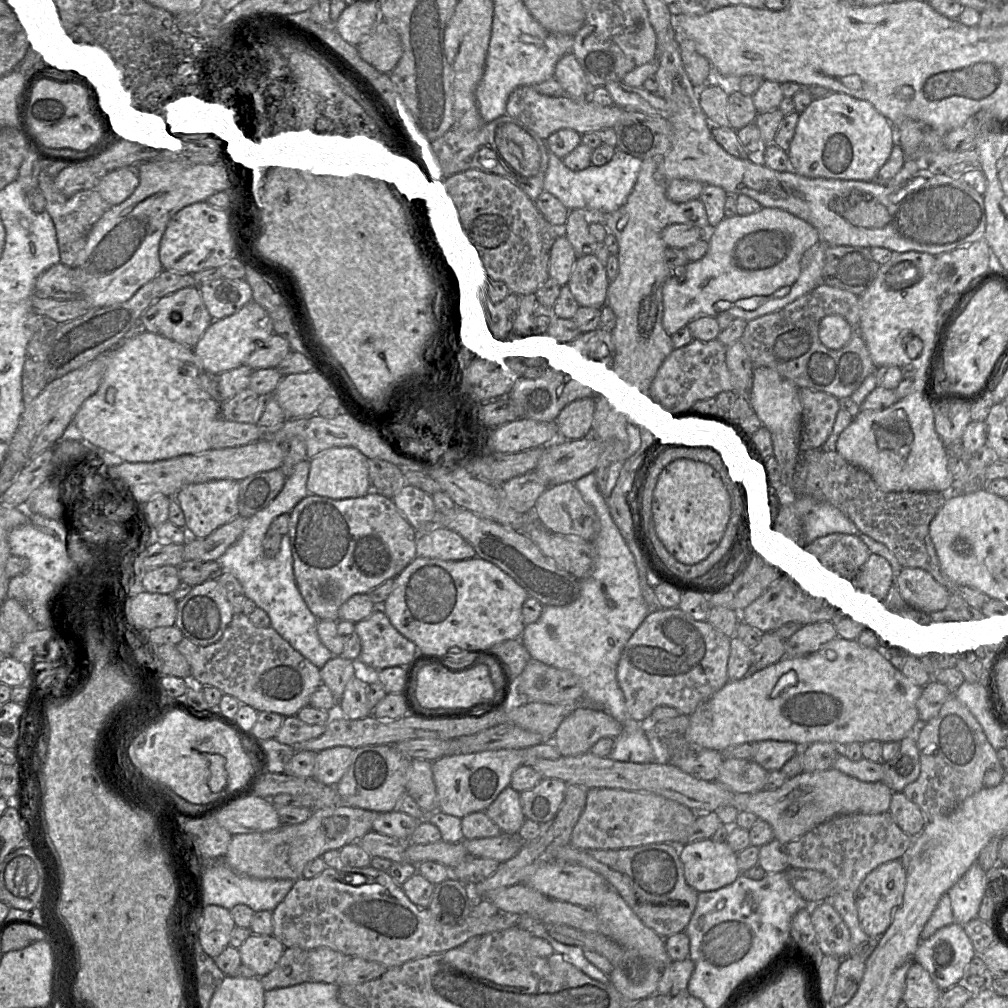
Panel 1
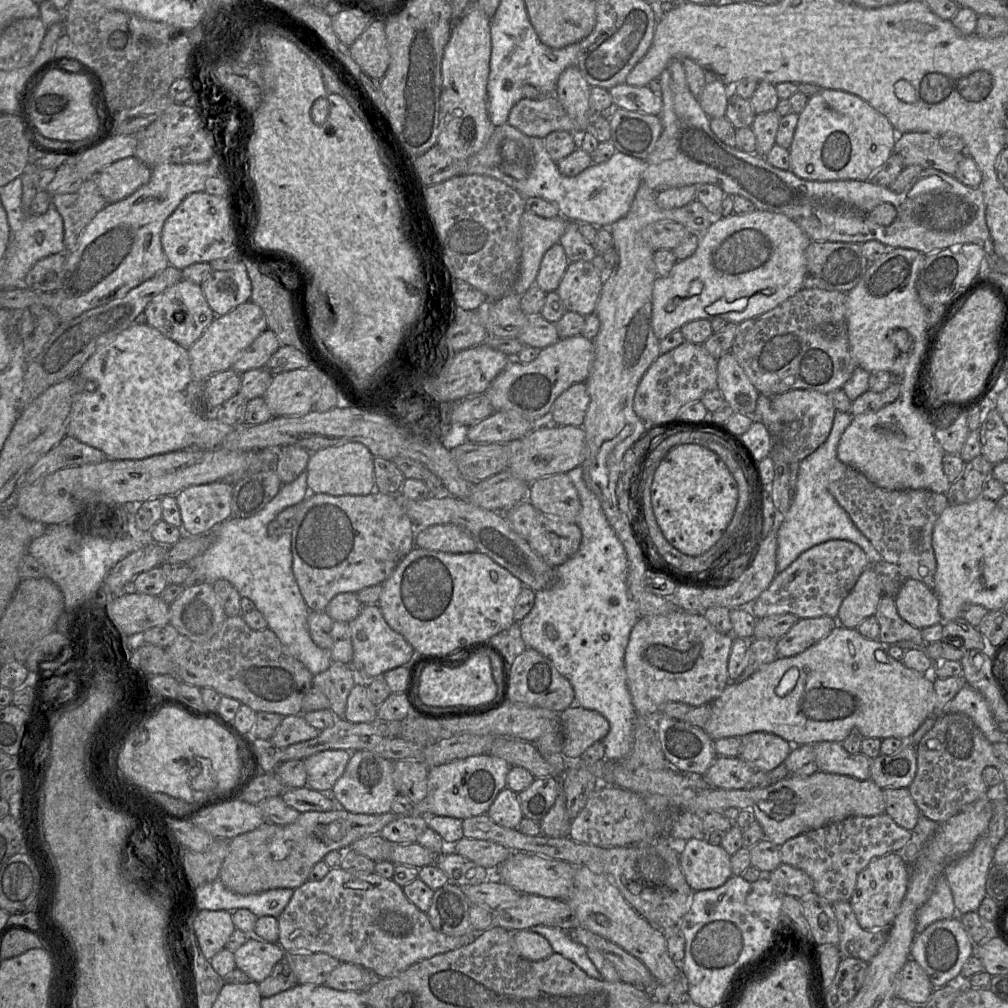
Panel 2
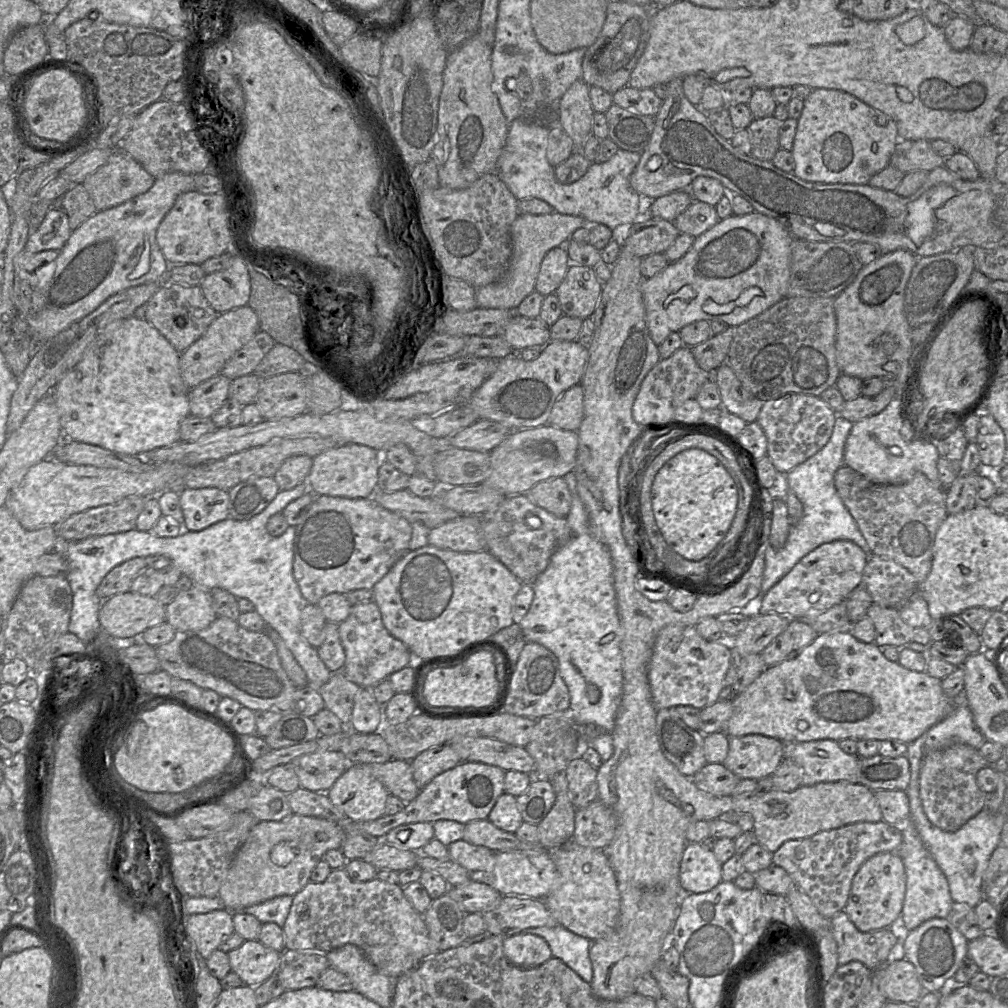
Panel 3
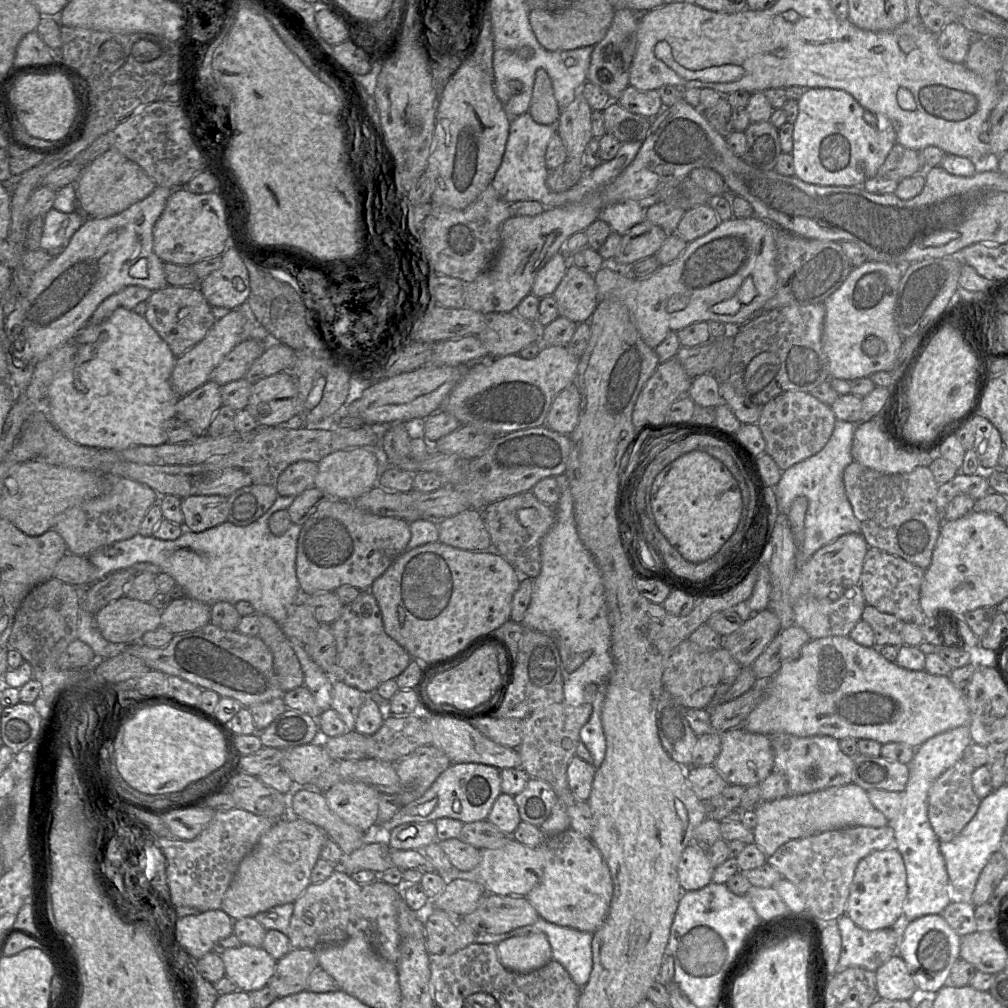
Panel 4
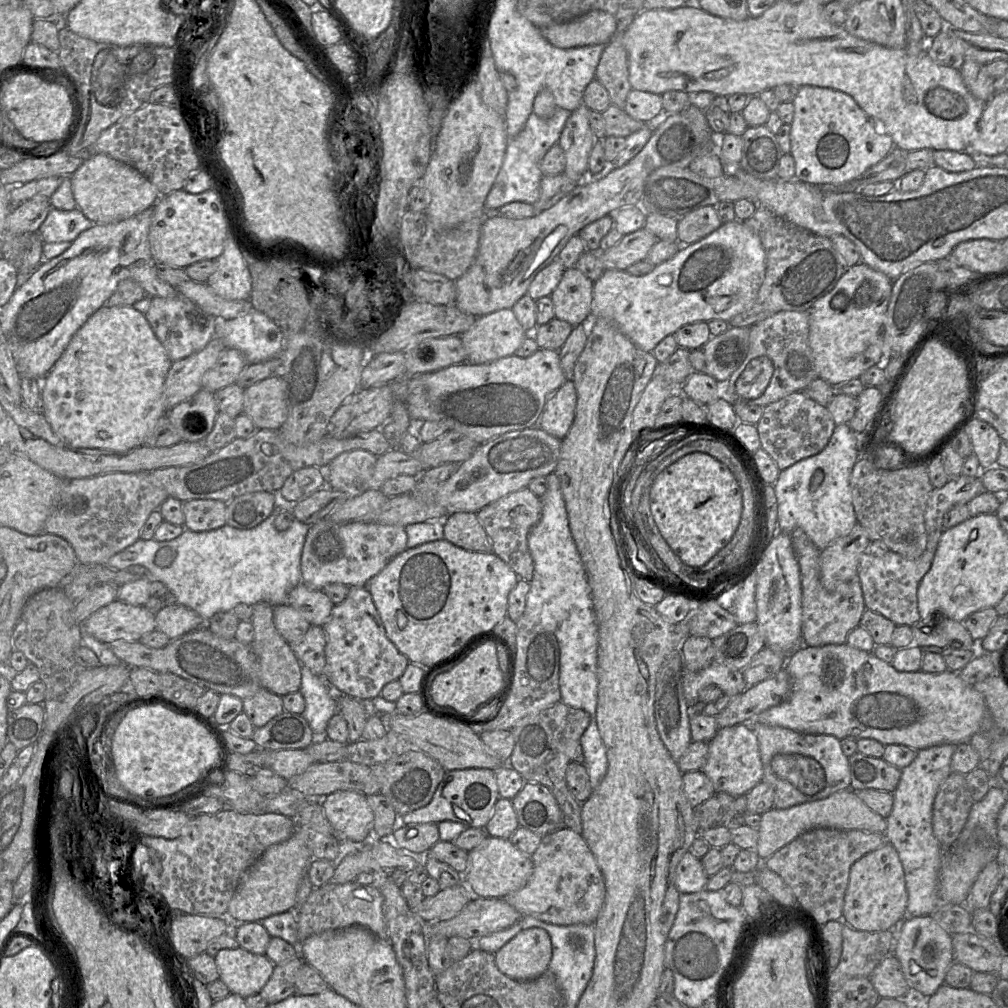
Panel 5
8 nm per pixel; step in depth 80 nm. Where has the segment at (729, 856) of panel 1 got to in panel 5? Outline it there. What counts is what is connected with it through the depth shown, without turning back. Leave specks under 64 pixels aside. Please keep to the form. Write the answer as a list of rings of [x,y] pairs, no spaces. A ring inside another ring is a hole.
[[[690,851],[682,856],[676,867],[675,886],[679,893],[694,893],[705,889],[709,877],[705,873],[701,859]]]

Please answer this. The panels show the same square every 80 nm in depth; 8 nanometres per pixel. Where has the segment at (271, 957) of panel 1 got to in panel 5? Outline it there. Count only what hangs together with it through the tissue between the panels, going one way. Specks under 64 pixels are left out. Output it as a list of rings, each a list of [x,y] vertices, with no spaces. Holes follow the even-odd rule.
[[[242,947],[222,949],[215,956],[219,979],[223,981],[231,993],[243,998],[259,993],[270,979],[275,964],[265,954],[255,954]]]

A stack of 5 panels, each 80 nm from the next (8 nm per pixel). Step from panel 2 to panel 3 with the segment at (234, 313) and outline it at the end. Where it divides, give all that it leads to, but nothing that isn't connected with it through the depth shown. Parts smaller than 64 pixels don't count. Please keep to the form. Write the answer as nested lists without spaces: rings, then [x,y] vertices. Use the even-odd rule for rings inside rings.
[[[248,305],[219,314],[205,333],[191,344],[180,357],[180,371],[192,389],[221,373],[226,362],[260,330],[257,313]]]

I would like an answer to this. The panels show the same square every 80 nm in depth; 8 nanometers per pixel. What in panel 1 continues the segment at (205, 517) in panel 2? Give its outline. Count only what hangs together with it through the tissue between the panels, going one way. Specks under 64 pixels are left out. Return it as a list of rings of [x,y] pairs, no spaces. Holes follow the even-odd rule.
[[[221,479],[185,485],[174,498],[184,513],[189,537],[204,538],[239,515],[238,496],[239,481]]]

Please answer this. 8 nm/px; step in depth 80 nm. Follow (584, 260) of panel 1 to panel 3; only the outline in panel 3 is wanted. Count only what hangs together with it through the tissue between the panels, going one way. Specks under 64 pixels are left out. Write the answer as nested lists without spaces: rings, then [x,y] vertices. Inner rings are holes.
[[[570,263],[554,294],[564,315],[585,320],[594,313],[602,287],[592,267]]]

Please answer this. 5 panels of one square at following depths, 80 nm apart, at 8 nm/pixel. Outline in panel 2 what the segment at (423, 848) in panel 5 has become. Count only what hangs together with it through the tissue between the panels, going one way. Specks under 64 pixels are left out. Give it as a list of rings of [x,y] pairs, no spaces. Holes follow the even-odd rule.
[[[405,815],[384,826],[380,834],[388,841],[398,844],[414,843],[427,828],[426,816]]]

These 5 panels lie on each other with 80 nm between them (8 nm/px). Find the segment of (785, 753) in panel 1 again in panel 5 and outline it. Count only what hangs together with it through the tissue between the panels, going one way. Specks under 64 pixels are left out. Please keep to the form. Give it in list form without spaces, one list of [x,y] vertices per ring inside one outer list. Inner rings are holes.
[[[749,723],[719,728],[709,741],[707,761],[702,771],[711,780],[715,793],[725,792],[737,798],[747,794],[763,778],[758,739]]]

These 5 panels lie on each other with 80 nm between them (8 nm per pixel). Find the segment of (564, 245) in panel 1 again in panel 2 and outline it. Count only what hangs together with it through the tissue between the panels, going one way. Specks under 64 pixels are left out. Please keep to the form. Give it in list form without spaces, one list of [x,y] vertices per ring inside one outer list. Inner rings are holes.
[[[561,243],[554,244],[542,258],[535,283],[546,293],[557,290],[569,263]]]

